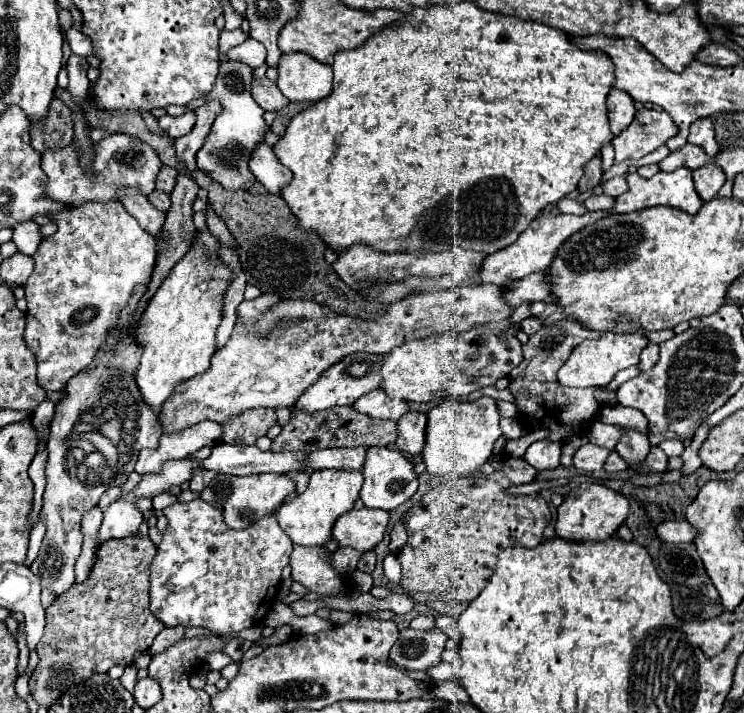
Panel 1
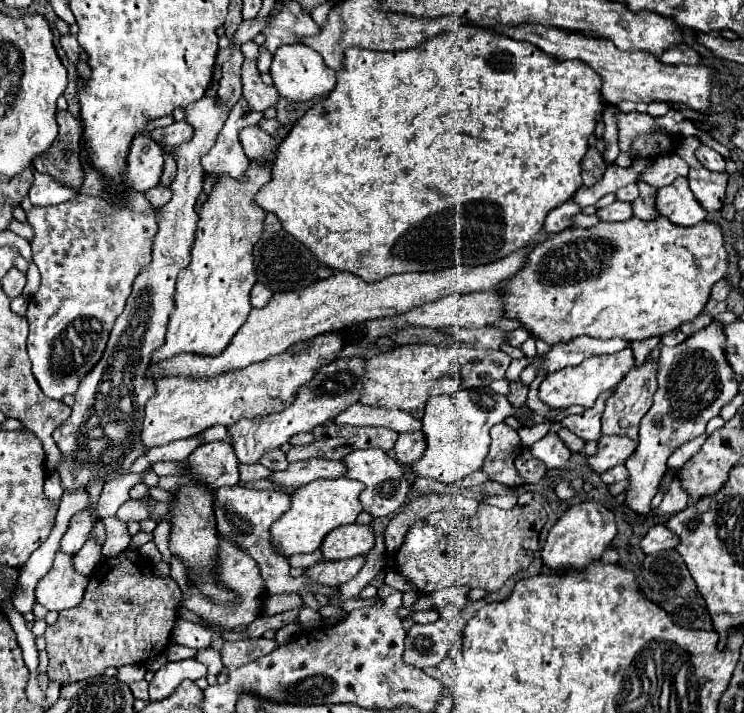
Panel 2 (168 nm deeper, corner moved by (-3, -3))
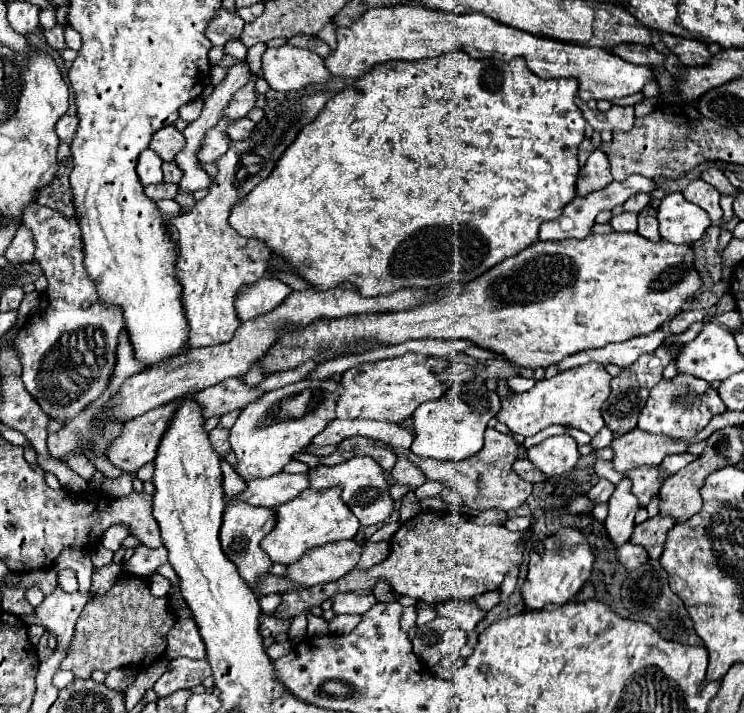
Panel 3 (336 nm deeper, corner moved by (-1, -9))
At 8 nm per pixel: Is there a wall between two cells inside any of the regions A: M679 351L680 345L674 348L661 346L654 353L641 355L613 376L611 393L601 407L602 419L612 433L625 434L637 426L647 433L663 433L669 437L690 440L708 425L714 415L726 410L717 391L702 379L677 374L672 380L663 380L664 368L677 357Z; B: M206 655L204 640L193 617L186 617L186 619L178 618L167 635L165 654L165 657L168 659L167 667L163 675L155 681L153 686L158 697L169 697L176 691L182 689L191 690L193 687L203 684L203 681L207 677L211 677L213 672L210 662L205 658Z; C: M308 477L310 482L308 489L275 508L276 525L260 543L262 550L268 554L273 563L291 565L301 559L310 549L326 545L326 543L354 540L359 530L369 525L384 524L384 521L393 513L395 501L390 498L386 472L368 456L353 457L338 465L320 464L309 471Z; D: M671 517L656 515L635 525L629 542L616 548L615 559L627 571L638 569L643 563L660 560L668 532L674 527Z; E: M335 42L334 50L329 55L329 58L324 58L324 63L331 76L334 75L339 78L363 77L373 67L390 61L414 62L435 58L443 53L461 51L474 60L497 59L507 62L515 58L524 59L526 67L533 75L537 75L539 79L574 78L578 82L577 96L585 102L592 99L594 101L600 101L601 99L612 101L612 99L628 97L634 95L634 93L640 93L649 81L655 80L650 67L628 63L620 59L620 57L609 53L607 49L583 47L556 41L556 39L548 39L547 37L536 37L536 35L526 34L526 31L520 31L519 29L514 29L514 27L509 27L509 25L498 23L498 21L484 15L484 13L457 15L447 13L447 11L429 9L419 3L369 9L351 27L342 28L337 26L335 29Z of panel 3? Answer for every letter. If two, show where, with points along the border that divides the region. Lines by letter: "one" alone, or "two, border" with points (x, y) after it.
A: two, border (662, 380), (649, 391), (645, 403), (639, 411), (637, 425)
B: two, border (204, 658), (182, 655), (168, 660)
C: two, border (308, 488), (321, 491), (331, 486), (336, 487), (339, 490), (339, 497), (362, 527)
D: two, border (629, 542), (639, 545), (645, 551), (646, 557), (649, 560)
E: one

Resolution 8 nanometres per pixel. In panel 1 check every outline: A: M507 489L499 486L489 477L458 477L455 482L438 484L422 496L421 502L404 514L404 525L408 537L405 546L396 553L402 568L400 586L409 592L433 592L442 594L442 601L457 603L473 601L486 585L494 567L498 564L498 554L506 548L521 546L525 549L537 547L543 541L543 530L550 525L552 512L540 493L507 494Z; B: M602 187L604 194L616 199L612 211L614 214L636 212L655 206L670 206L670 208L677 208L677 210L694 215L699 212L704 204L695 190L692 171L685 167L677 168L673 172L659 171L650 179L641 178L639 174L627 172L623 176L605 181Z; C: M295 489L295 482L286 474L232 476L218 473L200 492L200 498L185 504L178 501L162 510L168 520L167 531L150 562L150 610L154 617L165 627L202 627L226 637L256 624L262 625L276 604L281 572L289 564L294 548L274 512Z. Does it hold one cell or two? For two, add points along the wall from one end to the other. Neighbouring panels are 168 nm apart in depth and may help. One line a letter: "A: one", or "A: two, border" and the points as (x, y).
A: one
B: two, border (625, 175), (628, 188), (616, 199)
C: two, border (200, 496), (216, 507), (223, 520), (234, 529), (244, 528), (268, 513), (273, 514)

